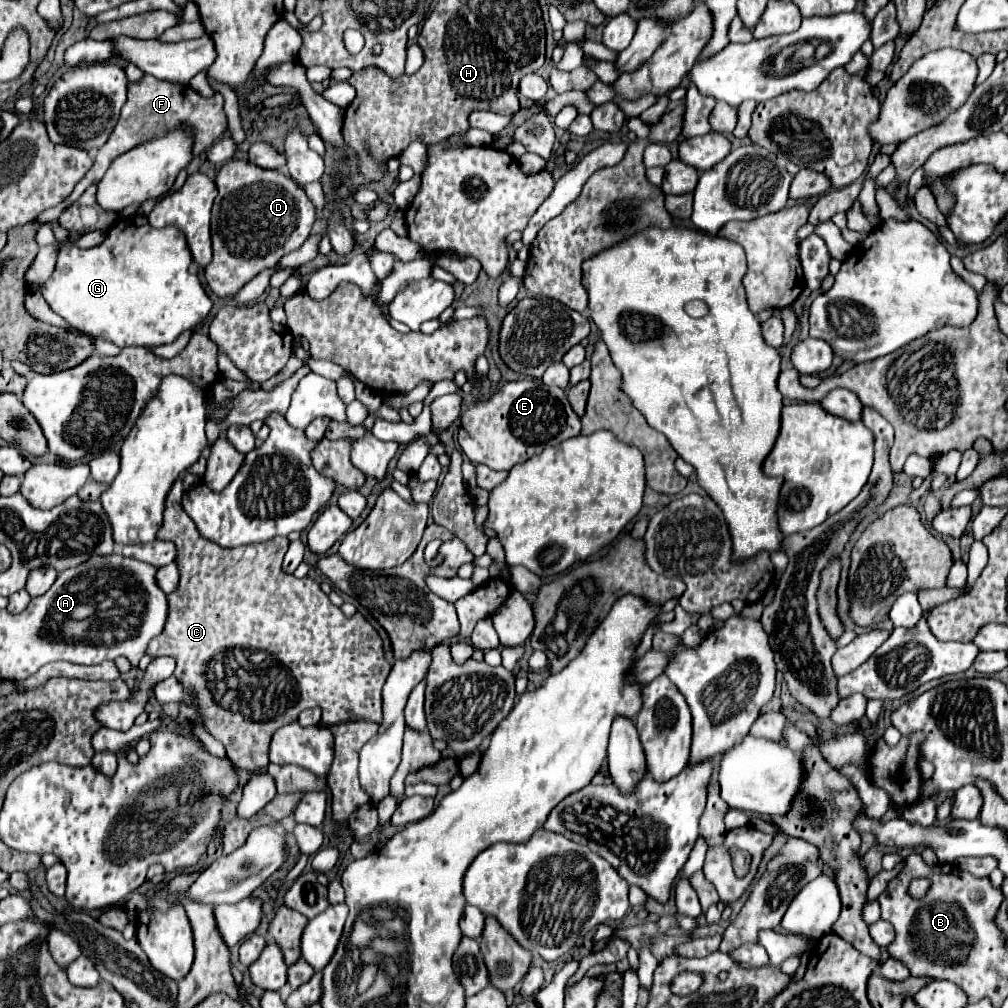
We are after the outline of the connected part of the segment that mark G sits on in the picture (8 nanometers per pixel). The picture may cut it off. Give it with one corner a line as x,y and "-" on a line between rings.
133,214
119,220
105,234
99,246
81,250
77,246
61,248
55,272
41,286
41,294
55,314
65,318
73,328
83,330
93,338
105,338
119,348
127,346
161,346
173,342
181,332
203,322
211,310
211,300
205,294
197,276
189,274
191,252
185,236
177,228
155,230
143,214

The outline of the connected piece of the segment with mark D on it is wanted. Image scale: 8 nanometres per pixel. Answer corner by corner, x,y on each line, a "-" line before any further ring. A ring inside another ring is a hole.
233,158
229,164
223,164
217,172
215,184
219,194
215,198
211,216
213,260
209,266
205,266
205,280
219,298
233,298
255,274
259,274
263,268
271,268
281,260
281,256
297,250
307,240
317,218
317,208
307,198
305,190
299,188
287,174
281,170
259,168
247,158

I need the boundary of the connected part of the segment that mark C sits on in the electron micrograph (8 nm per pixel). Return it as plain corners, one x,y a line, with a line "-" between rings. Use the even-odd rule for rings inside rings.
179,478
175,484
173,484
173,490
169,492
167,496
167,502
165,502
165,518
163,518
163,526
159,530
159,540
173,540
177,544
177,566
179,566
179,572
181,572
181,582
179,582
179,588
169,594
169,618
167,618
167,624
165,624
165,630
153,638
153,642
149,644
147,648
147,654
149,656
173,656
177,660
177,668
175,668
175,678
183,684
183,686
193,686
193,690
197,690
197,706
201,706
201,714
197,714
197,710
193,710
193,706
185,706
185,704
179,704
179,716
175,718
175,724
177,728
181,730
187,730
189,734
193,734
193,726
195,722
201,722
205,726
205,730
209,730
209,734
213,738
217,738
219,742
223,742
225,750
227,750
227,756
229,760
233,762
235,768
243,770
243,772
259,772
259,770
265,770
265,766
269,764
269,742
271,742
271,736
277,728
289,724
289,722
295,722
297,716
307,710
307,708
315,708
319,706
323,710
323,716
321,716
321,722
323,724
329,724
329,726
335,726
335,724
343,724
343,722
349,722
349,720
365,720
365,722
377,722
381,724
381,718
383,718
383,710
381,710
381,688
385,684
385,678
389,676
389,670
391,670
391,664
387,662
385,658
385,648
383,648
383,640
381,636
377,634
377,630
365,620
363,614
355,614
355,616
345,616
341,608
333,606
327,598
327,594
323,594
323,590
319,588
319,584
305,576
303,580
295,578
295,576
289,576
281,570
281,562
283,562
283,556
287,552
287,546
289,546
289,540
287,538
273,538
269,542
261,542
261,544
255,544
255,550
253,546
239,546
239,548
221,548
217,546
215,542
209,542
207,538
201,538
201,532
197,530
197,526
193,526
193,520
185,514
185,510
181,508
181,496
183,496
183,478

